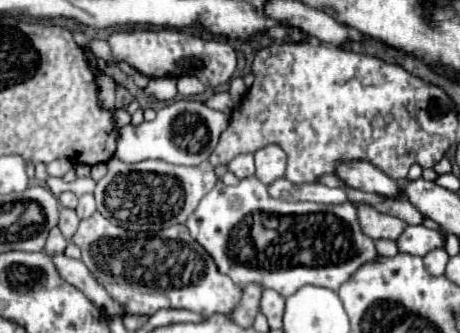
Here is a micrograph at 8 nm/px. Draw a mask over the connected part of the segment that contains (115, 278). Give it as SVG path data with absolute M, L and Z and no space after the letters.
M94 213L92 217L80 221L78 233L74 235L74 241L82 251L82 261L94 273L96 281L102 283L108 293L126 305L128 313L138 315L154 315L158 309L190 309L196 313L202 313L204 317L210 317L214 313L230 313L234 305L240 301L242 291L230 281L230 277L218 273L212 257L190 237L186 225L174 225L160 231L158 235L152 233L136 233L126 231L122 227L112 225L102 217L100 213Z

